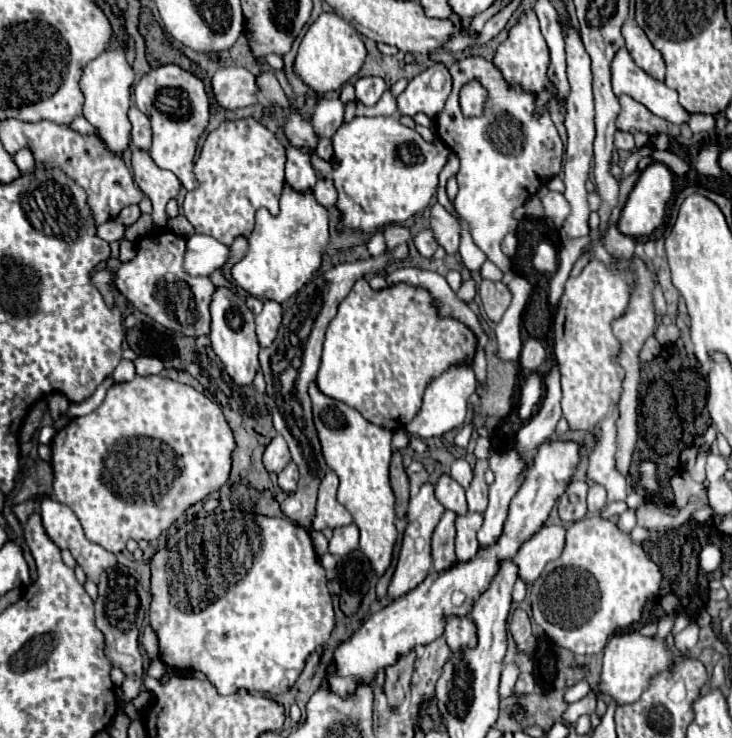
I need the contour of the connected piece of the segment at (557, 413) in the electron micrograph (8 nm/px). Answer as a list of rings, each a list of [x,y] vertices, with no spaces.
[[[556,366],[548,372],[548,376],[544,378],[544,384],[546,384],[546,394],[544,394],[544,400],[542,400],[538,412],[528,422],[524,422],[524,426],[516,434],[514,450],[522,456],[526,468],[532,466],[532,460],[534,460],[534,454],[538,454],[538,448],[546,440],[550,440],[550,436],[554,434],[554,428],[562,416],[560,372]]]

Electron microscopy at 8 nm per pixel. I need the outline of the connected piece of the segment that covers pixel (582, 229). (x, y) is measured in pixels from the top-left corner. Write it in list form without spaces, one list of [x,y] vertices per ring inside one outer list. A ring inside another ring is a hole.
[[[568,20],[562,26],[564,32],[564,40],[566,40],[566,74],[568,74],[568,84],[570,84],[570,94],[566,96],[564,108],[566,108],[566,130],[568,130],[568,146],[566,146],[566,154],[564,154],[564,184],[566,184],[566,200],[572,208],[568,220],[566,220],[566,228],[560,230],[564,240],[570,238],[582,238],[590,234],[588,228],[588,218],[590,218],[590,208],[586,202],[586,180],[590,174],[590,162],[592,162],[592,144],[594,144],[594,100],[592,100],[592,74],[590,74],[590,56],[586,54],[584,46],[582,46],[582,38],[576,30],[576,26],[572,24],[572,20]]]

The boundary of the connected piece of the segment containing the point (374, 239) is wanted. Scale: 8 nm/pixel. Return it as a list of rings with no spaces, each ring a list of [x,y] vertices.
[[[382,232],[372,234],[370,240],[368,240],[368,244],[366,244],[366,248],[368,248],[368,252],[370,252],[372,256],[382,254],[382,252],[384,252],[384,236],[382,236]]]

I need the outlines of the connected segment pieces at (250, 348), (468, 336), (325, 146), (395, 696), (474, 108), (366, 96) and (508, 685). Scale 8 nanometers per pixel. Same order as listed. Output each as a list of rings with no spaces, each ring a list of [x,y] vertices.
[[[216,288],[212,304],[210,304],[210,312],[212,312],[212,332],[210,332],[212,350],[216,352],[216,356],[224,364],[226,374],[232,378],[232,382],[236,386],[250,386],[254,382],[256,372],[260,370],[260,364],[258,364],[260,346],[258,346],[258,338],[256,338],[254,314],[228,288]]]
[[[360,278],[354,282],[350,294],[338,304],[338,314],[328,324],[316,382],[322,394],[356,408],[368,422],[388,430],[398,430],[420,410],[426,386],[446,372],[448,366],[472,360],[474,352],[476,338],[472,330],[458,320],[440,318],[426,290],[396,284],[376,292],[364,278]]]
[[[322,98],[312,114],[312,124],[316,128],[316,134],[320,136],[320,144],[316,148],[318,156],[326,160],[330,158],[332,154],[330,138],[340,128],[340,122],[344,122],[344,104],[340,102],[340,98],[334,98],[334,100]]]
[[[410,652],[386,670],[384,694],[386,694],[388,704],[392,708],[398,708],[400,702],[404,700],[406,692],[410,690],[410,676],[412,676],[412,670],[414,670],[414,658],[416,658],[414,652]]]
[[[470,80],[460,90],[460,108],[464,116],[478,116],[484,110],[484,102],[488,98],[486,88],[478,80]]]
[[[376,76],[360,78],[354,86],[356,86],[356,100],[362,102],[364,106],[374,106],[386,90],[386,82]]]
[[[506,664],[502,670],[502,680],[500,680],[500,698],[510,698],[510,692],[514,688],[514,682],[520,674],[518,664]]]

